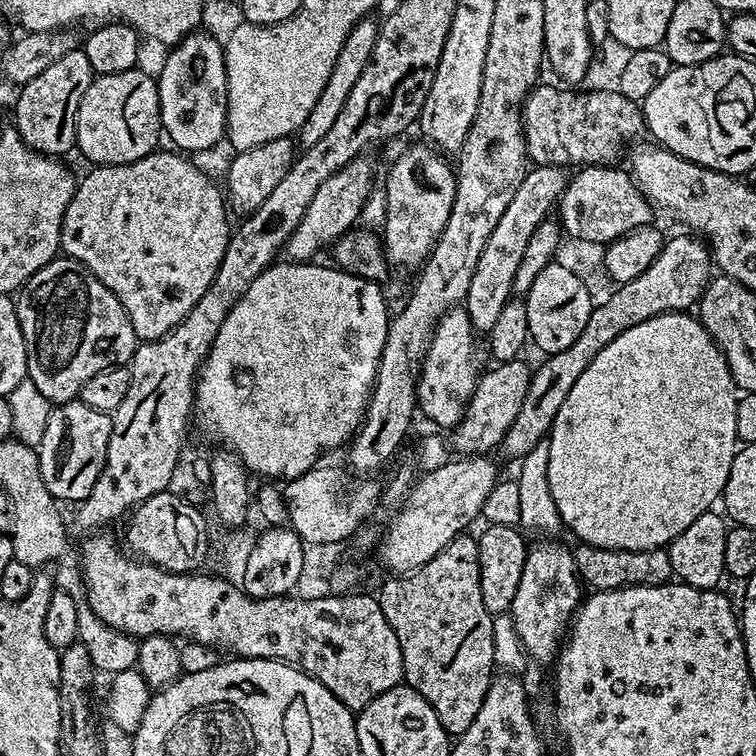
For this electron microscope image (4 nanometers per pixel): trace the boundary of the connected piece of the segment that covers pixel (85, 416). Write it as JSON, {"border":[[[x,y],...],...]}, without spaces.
{"border":[[[78,398],[51,409],[38,455],[42,482],[54,499],[58,502],[79,502],[85,500],[90,490],[94,490],[94,482],[98,482],[98,474],[102,474],[102,466],[106,466],[111,429],[112,417],[109,413],[94,410]]]}

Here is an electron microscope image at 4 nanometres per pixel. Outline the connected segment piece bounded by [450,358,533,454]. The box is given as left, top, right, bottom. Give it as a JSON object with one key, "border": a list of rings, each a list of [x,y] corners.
{"border":[[[523,359],[506,360],[497,363],[483,373],[476,382],[476,389],[464,411],[464,417],[450,432],[450,448],[456,454],[488,454],[499,449],[506,430],[518,418],[518,409],[530,390],[533,369],[523,364]]]}

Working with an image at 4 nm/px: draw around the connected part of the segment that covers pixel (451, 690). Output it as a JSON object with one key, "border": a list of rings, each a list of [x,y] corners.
{"border":[[[472,534],[455,536],[443,550],[438,554],[434,554],[434,558],[430,558],[430,562],[426,562],[422,567],[416,568],[412,572],[393,575],[391,578],[388,578],[392,580],[386,581],[381,586],[380,592],[378,591],[382,614],[386,614],[386,622],[390,622],[390,626],[398,638],[398,646],[402,650],[402,666],[404,667],[403,683],[407,687],[418,690],[418,694],[422,694],[422,698],[426,698],[426,702],[430,702],[434,714],[438,714],[438,722],[442,722],[442,726],[447,730],[449,737],[452,738],[466,734],[466,730],[470,730],[470,725],[474,723],[474,718],[478,718],[478,710],[482,710],[482,702],[486,698],[486,690],[492,685],[494,679],[493,613],[488,612],[486,610],[486,602],[482,602],[482,586],[480,585],[478,546],[476,542],[477,537],[475,535],[472,536]]]}

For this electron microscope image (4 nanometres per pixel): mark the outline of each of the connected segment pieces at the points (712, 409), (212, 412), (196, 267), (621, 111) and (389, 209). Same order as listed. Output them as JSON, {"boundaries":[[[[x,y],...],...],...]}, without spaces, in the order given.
{"boundaries":[[[[667,312],[661,316],[650,318],[638,326],[630,326],[614,342],[607,344],[578,374],[578,382],[566,394],[566,402],[562,402],[562,410],[558,410],[558,418],[554,418],[552,430],[547,437],[550,442],[550,494],[554,494],[554,506],[558,506],[561,525],[569,528],[581,544],[602,546],[606,550],[654,550],[667,548],[686,526],[694,522],[704,512],[713,507],[712,504],[724,495],[726,478],[730,478],[730,466],[738,451],[736,438],[736,401],[738,389],[732,380],[726,358],[720,347],[712,341],[710,333],[700,325],[699,319],[688,312]]],[[[274,262],[246,289],[246,294],[234,302],[234,310],[226,314],[226,322],[218,329],[218,338],[210,346],[204,362],[200,366],[200,375],[196,377],[196,399],[194,401],[194,420],[200,423],[200,428],[208,436],[217,440],[217,445],[233,452],[249,473],[256,472],[260,478],[267,478],[272,482],[287,482],[304,476],[311,468],[321,463],[323,452],[332,452],[335,448],[343,449],[356,435],[360,423],[364,421],[364,411],[372,393],[372,387],[378,374],[378,362],[382,358],[382,350],[386,346],[388,333],[388,304],[384,301],[381,285],[375,280],[367,280],[355,276],[352,272],[345,272],[339,266],[316,264],[320,262]]],[[[157,150],[133,164],[105,164],[81,175],[60,231],[63,255],[86,266],[122,302],[140,342],[162,338],[194,310],[198,298],[210,290],[218,266],[222,266],[230,235],[230,212],[221,185],[216,185],[198,165],[191,164],[187,155],[172,152]]],[[[545,82],[537,83],[529,92],[522,105],[524,117],[524,137],[528,147],[528,159],[533,165],[558,164],[569,166],[612,166],[617,163],[620,151],[627,149],[641,135],[645,135],[644,118],[639,103],[623,96],[620,91],[584,90],[581,96],[572,92],[563,92],[560,88],[551,88]]],[[[435,147],[408,148],[392,164],[388,181],[382,185],[385,196],[385,218],[382,243],[400,268],[419,269],[431,254],[436,240],[450,218],[456,197],[456,169],[447,164]]]]}

